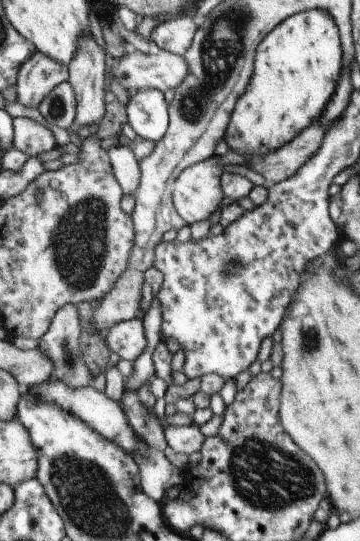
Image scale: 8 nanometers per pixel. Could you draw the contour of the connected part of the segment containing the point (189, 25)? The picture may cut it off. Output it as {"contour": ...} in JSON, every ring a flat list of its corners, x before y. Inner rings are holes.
{"contour":[[179,16,161,20,159,26,153,30,152,40,169,52,185,56,191,46,198,29,193,16]]}

